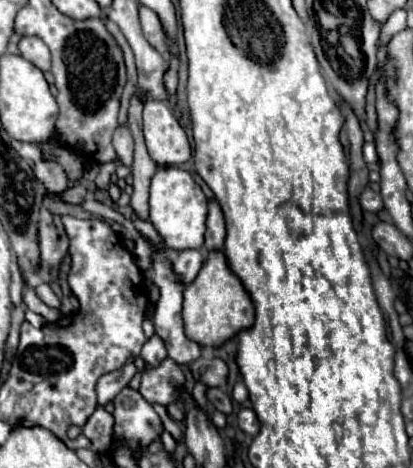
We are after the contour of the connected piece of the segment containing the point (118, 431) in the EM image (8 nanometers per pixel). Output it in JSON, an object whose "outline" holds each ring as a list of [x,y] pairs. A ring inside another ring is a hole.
{"outline":[[[124,387],[114,397],[114,405],[114,435],[128,439],[134,451],[160,437],[162,421],[152,405],[136,389]]]}

